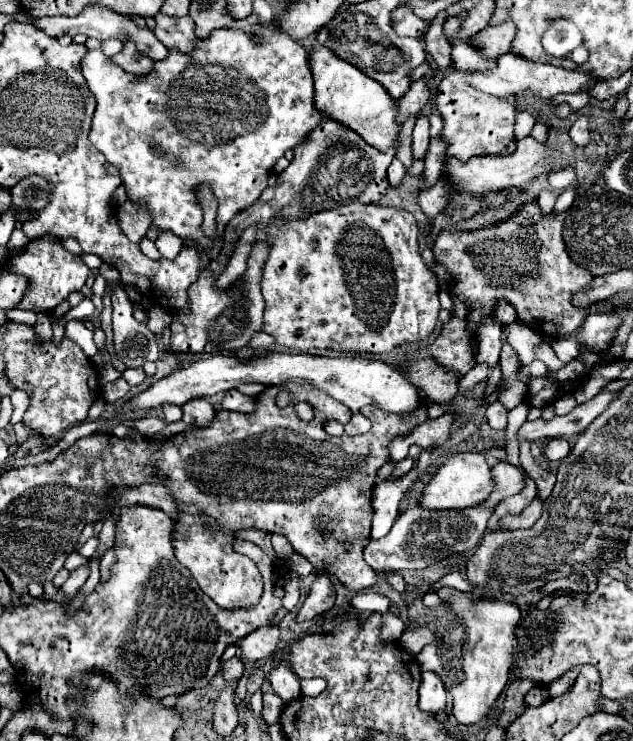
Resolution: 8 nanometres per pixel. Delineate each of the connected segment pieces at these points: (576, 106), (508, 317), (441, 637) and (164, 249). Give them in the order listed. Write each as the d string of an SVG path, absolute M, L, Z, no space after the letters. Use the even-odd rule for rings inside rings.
M579 92L574 94L561 94L552 97L550 103L552 105L559 105L561 103L568 103L574 112L579 112L584 108L590 99L588 92Z
M499 303L499 307L497 307L497 313L495 313L495 319L499 321L499 323L513 323L513 321L517 321L517 313L515 313L515 309L513 309L513 305L509 305L509 303Z
M457 591L447 603L443 603L433 593L425 593L423 603L427 609L435 611L437 641L433 645L427 645L417 655L417 661L423 671L437 671L437 675L443 679L447 691L453 695L455 719L463 725L475 725L487 719L491 707L495 705L497 697L503 693L509 681L511 651L517 643L515 627L521 611L517 605L505 599L483 599L471 603Z
M159 231L159 239L155 241L155 245L163 257L173 259L181 249L183 239L179 235L175 235L173 231Z

